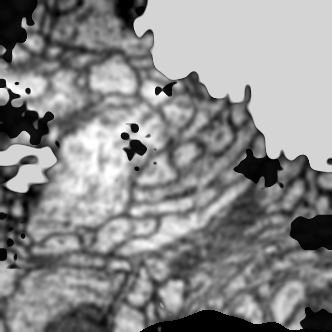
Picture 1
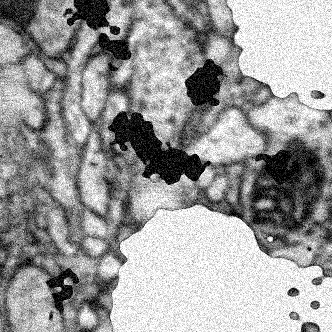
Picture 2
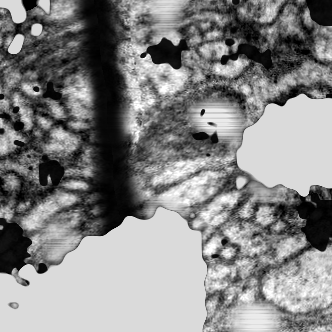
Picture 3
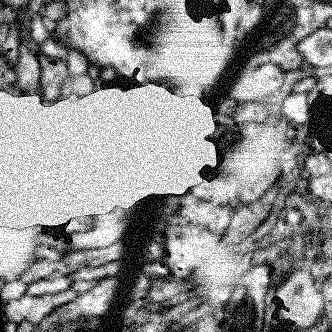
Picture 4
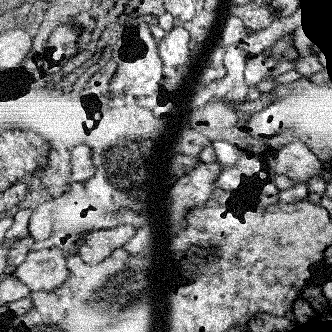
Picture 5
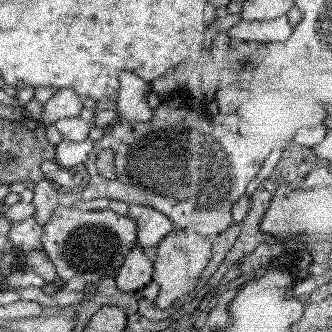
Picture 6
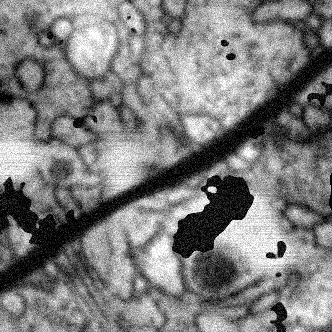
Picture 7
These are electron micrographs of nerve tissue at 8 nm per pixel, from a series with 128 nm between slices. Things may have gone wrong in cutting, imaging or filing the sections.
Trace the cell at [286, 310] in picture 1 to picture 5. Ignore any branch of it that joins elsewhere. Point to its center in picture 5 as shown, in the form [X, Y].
[5, 52]

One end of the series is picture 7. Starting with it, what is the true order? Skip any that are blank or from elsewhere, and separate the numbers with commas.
7, 6, 5, 4, 3, 2, 1

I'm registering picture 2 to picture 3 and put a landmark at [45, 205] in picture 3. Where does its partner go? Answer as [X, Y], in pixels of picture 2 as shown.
[221, 20]

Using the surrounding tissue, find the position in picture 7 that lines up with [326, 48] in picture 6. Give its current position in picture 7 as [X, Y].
[18, 79]

